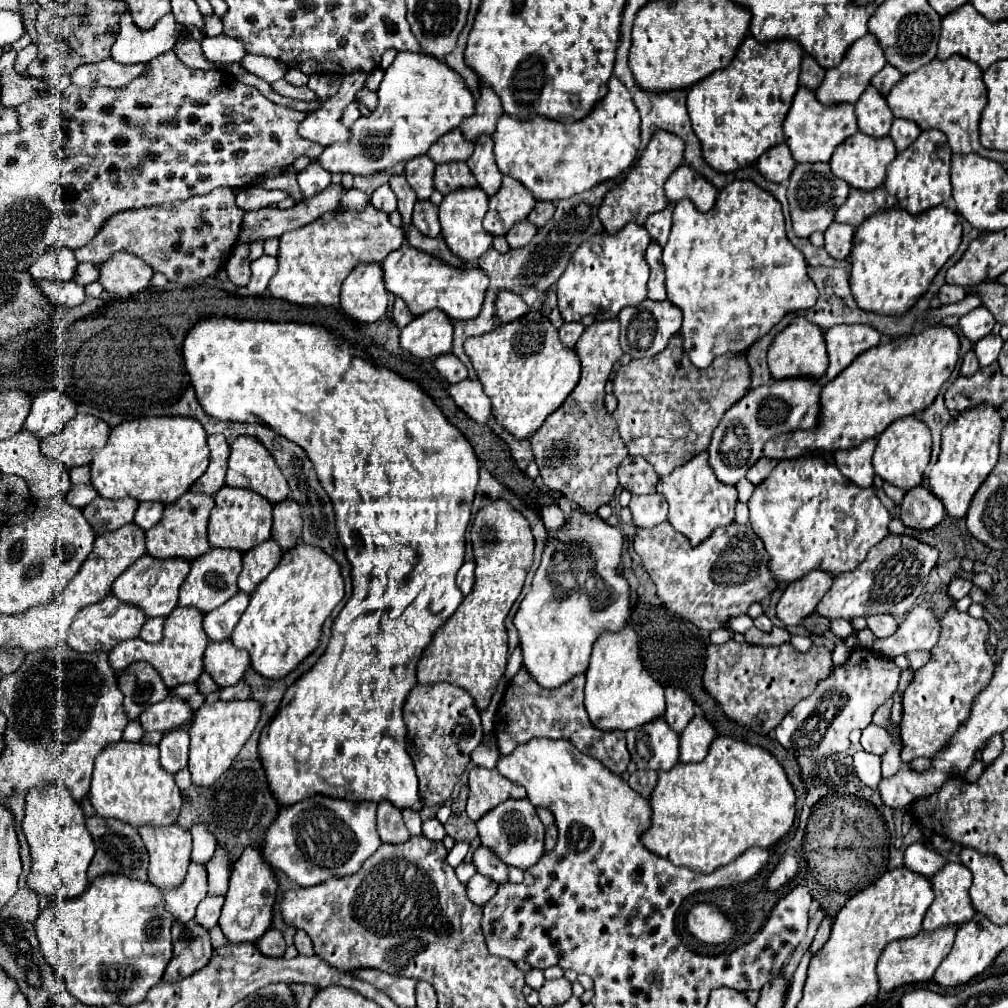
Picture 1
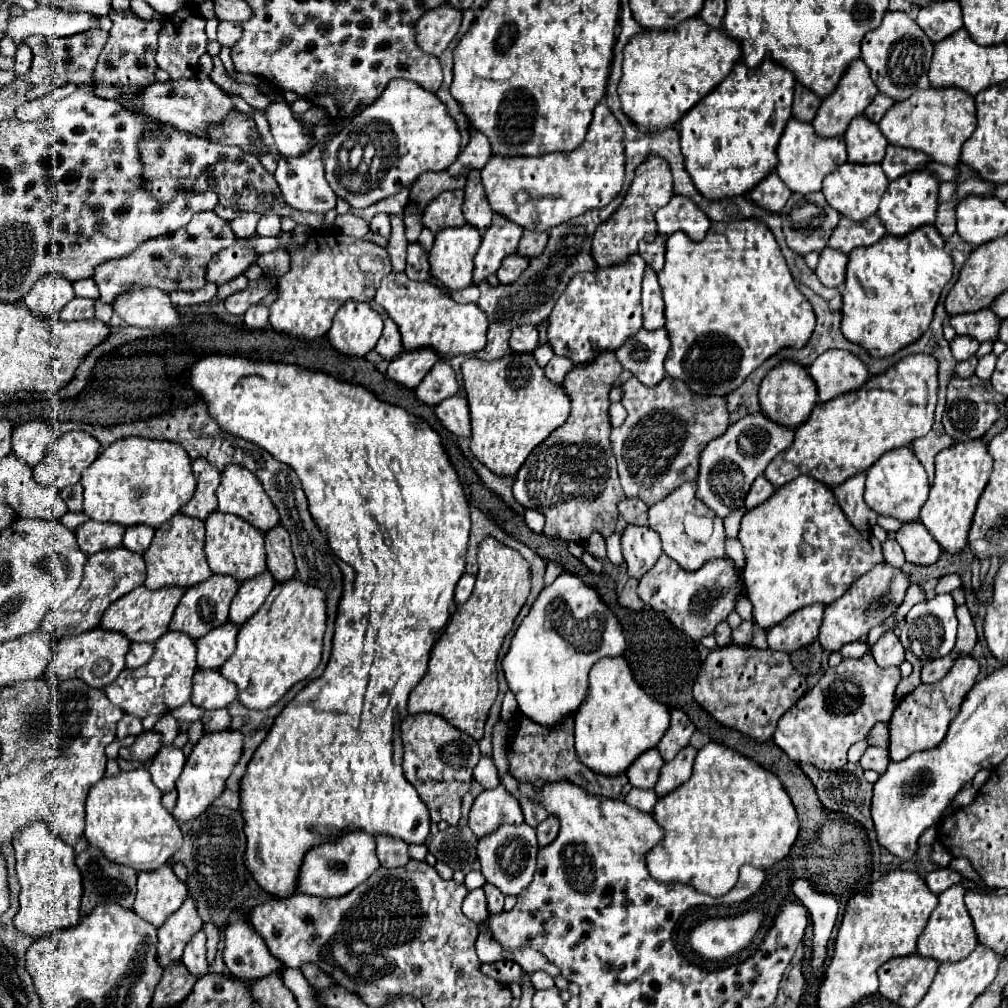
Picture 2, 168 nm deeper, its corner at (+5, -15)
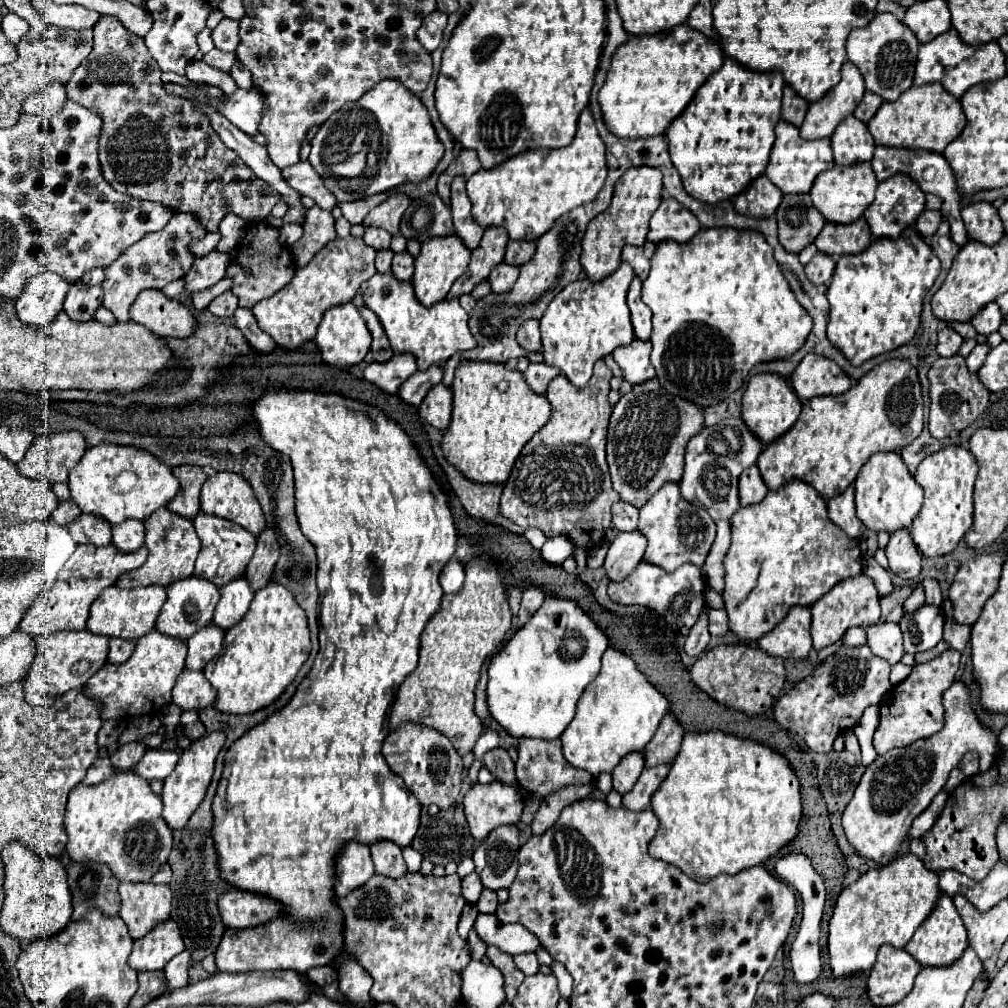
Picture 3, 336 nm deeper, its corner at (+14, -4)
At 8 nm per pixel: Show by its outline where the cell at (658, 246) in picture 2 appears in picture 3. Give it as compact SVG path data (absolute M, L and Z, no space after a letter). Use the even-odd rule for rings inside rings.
M646 241L644 245L640 247L634 247L634 245L624 245L622 249L622 261L630 263L634 273L644 281L650 273L650 259L656 251L656 245L650 245L650 241Z

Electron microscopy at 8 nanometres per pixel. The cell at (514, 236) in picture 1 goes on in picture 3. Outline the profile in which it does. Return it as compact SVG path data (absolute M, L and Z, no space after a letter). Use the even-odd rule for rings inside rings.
M502 261L502 265L496 265L488 277L490 285L492 285L492 291L496 293L504 293L508 291L514 281L518 279L518 269L514 269L514 265L506 265L506 261Z

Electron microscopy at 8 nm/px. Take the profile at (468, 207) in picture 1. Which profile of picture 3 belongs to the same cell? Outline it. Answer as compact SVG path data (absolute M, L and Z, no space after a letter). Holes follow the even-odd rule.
M456 235L450 237L432 237L430 241L422 243L422 249L414 261L414 277L412 277L412 285L416 291L416 297L422 305L430 307L436 301L442 301L452 283L466 271L470 261L470 249L466 249L466 245L462 245L462 239Z

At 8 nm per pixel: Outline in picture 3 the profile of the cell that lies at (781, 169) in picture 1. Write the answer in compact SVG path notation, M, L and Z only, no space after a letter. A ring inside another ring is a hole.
M760 175L750 185L758 191L756 199L750 203L746 199L746 191L742 191L734 199L736 211L742 213L742 215L750 215L750 217L770 217L770 215L774 215L774 211L780 205L782 193L778 193L778 189L774 189L774 185L770 185L770 181L766 181L766 175Z

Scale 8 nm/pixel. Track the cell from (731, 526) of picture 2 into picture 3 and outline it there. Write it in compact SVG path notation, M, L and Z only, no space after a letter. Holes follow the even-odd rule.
M716 521L718 533L716 533L716 541L710 549L710 555L706 559L706 563L702 565L702 571L706 575L708 585L716 591L716 593L724 593L724 553L730 547L730 523L728 521Z

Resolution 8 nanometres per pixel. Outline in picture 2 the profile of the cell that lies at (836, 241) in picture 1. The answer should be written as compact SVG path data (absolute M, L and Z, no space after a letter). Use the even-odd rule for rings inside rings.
M825 248L819 254L817 264L817 278L827 288L839 288L845 282L845 268L847 268L847 256L841 252L831 252L831 248Z

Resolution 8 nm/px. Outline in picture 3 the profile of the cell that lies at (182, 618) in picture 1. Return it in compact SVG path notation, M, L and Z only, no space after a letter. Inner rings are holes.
M152 629L144 637L138 639L132 657L122 663L106 663L88 683L86 691L90 697L96 697L104 703L102 719L122 717L130 719L136 715L158 715L160 709L172 701L172 687L184 669L186 659L186 641L178 641L176 637L166 637Z

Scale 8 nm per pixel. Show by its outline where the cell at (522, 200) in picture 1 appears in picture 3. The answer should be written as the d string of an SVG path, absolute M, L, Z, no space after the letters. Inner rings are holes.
M484 229L484 237L478 245L478 249L472 249L472 259L462 277L452 285L448 297L460 297L462 293L470 293L476 283L486 279L494 265L498 265L504 259L506 243L510 237L506 237L504 229Z

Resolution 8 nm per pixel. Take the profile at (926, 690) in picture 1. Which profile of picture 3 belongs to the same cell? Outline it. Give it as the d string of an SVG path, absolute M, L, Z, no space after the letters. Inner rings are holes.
M946 649L936 659L914 665L908 679L894 685L890 693L880 703L880 725L874 735L874 747L878 755L884 755L892 747L904 747L918 739L930 737L938 733L944 725L944 707L942 707L942 693L952 685L956 671L960 667L961 652L956 649Z

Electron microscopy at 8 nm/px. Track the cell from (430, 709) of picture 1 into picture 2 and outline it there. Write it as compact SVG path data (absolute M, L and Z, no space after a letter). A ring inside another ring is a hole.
M419 714L407 716L401 722L401 740L403 740L403 774L409 784L417 790L419 798L427 804L431 822L445 820L455 826L461 818L461 802L471 784L471 772L477 766L481 752L475 740L467 734L451 728L441 716Z

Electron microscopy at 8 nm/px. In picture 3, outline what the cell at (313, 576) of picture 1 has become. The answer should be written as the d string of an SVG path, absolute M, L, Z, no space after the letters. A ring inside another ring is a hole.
M270 581L264 589L256 591L248 613L230 631L226 631L222 651L204 667L206 679L218 691L214 707L224 713L252 713L270 705L292 683L300 667L306 663L308 655L310 655L310 629L306 613L294 601L294 595L290 595L290 591L284 585Z

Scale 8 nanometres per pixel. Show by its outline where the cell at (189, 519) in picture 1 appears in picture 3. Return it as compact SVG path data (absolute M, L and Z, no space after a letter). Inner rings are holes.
M162 507L158 511L154 511L146 521L146 549L148 549L148 559L142 567L122 575L122 579L116 581L116 585L124 587L124 589L134 589L140 585L170 585L176 579L186 579L190 575L194 575L194 563L198 557L198 549L200 549L200 541L196 535L196 529L192 525L190 519L186 517L178 517L176 513L170 513L168 507Z

